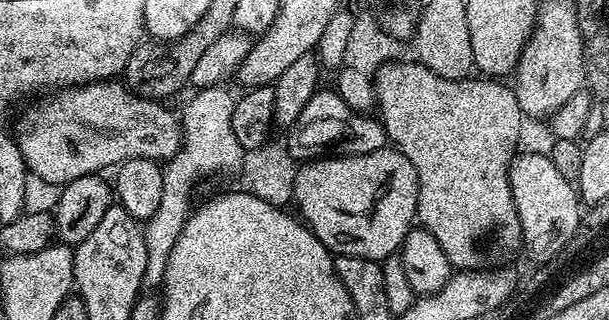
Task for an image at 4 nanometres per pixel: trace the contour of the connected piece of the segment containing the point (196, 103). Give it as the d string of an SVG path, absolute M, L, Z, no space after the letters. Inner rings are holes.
M223 86L199 89L180 113L182 126L182 146L163 166L162 198L157 211L145 222L144 242L146 243L146 273L141 288L152 291L163 282L166 263L170 251L188 221L192 210L192 191L198 181L208 175L222 171L239 170L245 149L235 138L233 129L233 107L235 96L224 90Z

